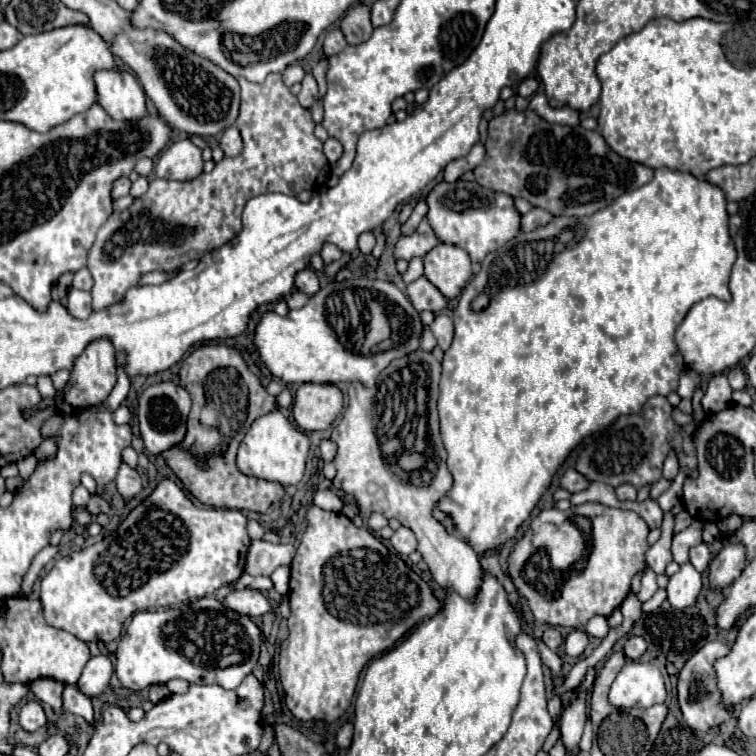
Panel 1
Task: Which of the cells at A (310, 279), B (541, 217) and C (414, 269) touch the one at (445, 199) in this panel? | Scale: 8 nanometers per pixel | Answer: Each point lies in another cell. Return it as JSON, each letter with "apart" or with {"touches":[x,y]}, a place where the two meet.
{"A":"apart","B":{"touches":[520,223]},"C":"apart"}

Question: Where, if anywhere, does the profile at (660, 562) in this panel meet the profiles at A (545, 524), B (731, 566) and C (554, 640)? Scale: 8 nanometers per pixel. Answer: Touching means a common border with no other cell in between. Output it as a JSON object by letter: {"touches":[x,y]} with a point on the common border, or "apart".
{"A":{"touches":[645,556]},"B":"apart","C":"apart"}

